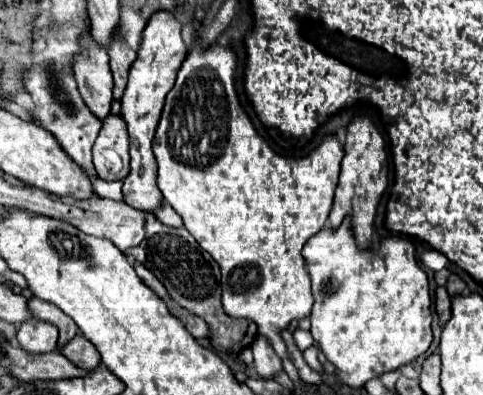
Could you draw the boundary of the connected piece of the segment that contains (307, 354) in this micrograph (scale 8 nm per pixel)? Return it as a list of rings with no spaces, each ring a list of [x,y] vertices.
[[[309,347],[309,349],[303,351],[305,363],[307,363],[311,369],[315,369],[317,373],[323,373],[323,365],[321,365],[321,361],[319,361],[317,355],[319,355],[319,349],[317,349],[317,347]]]

